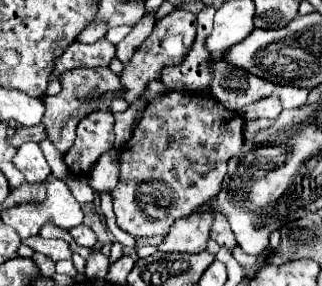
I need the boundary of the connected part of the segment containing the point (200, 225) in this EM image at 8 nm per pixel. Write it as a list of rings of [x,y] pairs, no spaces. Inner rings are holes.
[[[193,213],[189,217],[183,217],[181,221],[173,223],[173,229],[169,229],[167,237],[159,245],[161,251],[177,251],[177,253],[201,253],[207,249],[207,241],[211,235],[213,225],[213,213]]]

